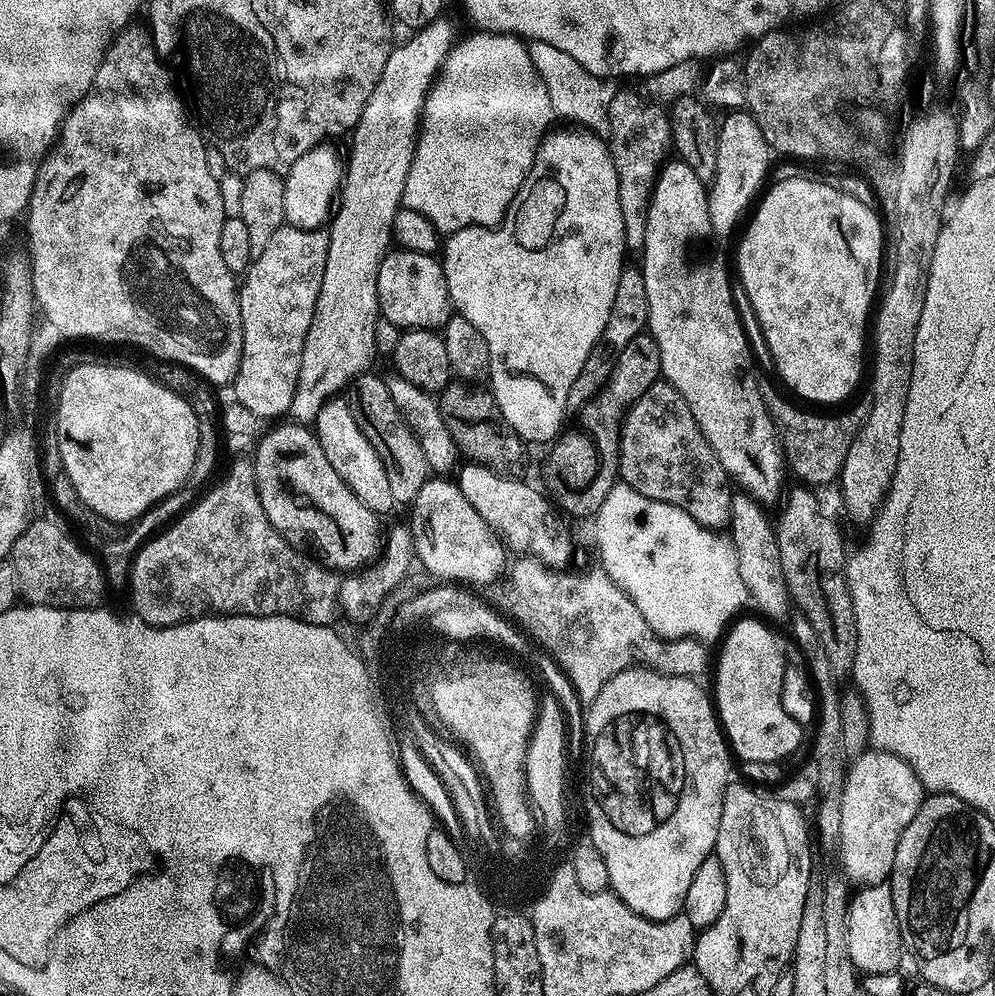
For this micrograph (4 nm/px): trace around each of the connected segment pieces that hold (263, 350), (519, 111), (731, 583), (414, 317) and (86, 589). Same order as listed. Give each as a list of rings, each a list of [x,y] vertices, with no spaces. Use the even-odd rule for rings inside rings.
[[[285,226],[278,229],[270,242],[266,242],[266,250],[255,256],[247,272],[243,273],[242,283],[238,288],[242,314],[242,354],[240,369],[237,370],[234,381],[234,400],[258,418],[280,416],[292,408],[299,384],[302,350],[306,346],[306,336],[310,334],[312,319],[316,317],[316,303],[322,290],[322,274],[326,270],[327,253],[328,234],[323,227]]]
[[[511,34],[483,35],[478,37],[477,40],[466,41],[461,48],[459,45],[453,51],[446,67],[428,91],[428,97],[424,103],[422,131],[416,142],[416,157],[412,160],[410,174],[406,178],[406,186],[404,187],[403,207],[418,210],[418,214],[426,217],[442,234],[451,234],[463,228],[495,228],[496,225],[504,221],[510,202],[514,202],[526,174],[532,169],[532,163],[537,150],[540,148],[540,143],[549,135],[550,129],[548,127],[551,126],[552,120],[554,121],[550,94],[547,93],[547,84],[534,66],[534,62],[528,53],[528,44],[521,37]]]
[[[617,482],[606,494],[606,502],[596,511],[596,544],[600,547],[600,560],[608,576],[642,610],[642,618],[665,640],[683,636],[701,642],[719,641],[726,629],[741,615],[744,603],[749,603],[747,587],[738,574],[736,548],[723,531],[703,528],[686,510],[658,502],[638,494],[628,484]]]
[[[392,250],[385,256],[378,270],[378,302],[381,317],[398,325],[402,330],[410,328],[440,330],[454,315],[443,263],[436,256],[417,252]]]
[[[33,519],[29,523],[14,542],[10,559],[18,570],[20,595],[27,603],[47,604],[50,608],[94,608],[103,601],[106,576],[101,561],[48,520]]]

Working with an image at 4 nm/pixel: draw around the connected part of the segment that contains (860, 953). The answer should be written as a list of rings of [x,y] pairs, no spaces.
[[[881,882],[878,884],[870,884],[861,887],[861,892],[858,891],[848,901],[848,926],[849,926],[849,938],[850,938],[850,958],[853,959],[853,966],[861,973],[868,974],[886,974],[887,972],[897,971],[901,966],[900,959],[906,956],[906,949],[904,946],[904,939],[900,937],[900,927],[898,926],[898,918],[896,917],[896,911],[894,910],[894,898],[892,897],[892,889],[887,883]]]

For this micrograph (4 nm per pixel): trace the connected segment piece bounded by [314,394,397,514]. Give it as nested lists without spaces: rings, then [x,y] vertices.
[[[343,395],[333,396],[324,403],[322,410],[318,410],[314,431],[322,446],[322,454],[326,454],[326,459],[330,462],[330,466],[334,466],[338,478],[342,478],[342,482],[346,482],[346,486],[350,486],[350,490],[358,494],[358,502],[362,502],[362,506],[377,514],[383,514],[397,507],[394,494],[390,491],[390,481],[386,479],[386,466],[382,466],[382,458],[378,458],[366,434],[362,434],[358,422],[354,422],[354,414]]]

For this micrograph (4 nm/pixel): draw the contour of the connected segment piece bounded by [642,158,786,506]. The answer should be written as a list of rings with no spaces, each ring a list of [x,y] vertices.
[[[672,158],[660,165],[650,198],[645,248],[642,253],[648,303],[647,331],[658,342],[658,354],[662,354],[660,371],[663,379],[672,384],[674,390],[682,394],[682,398],[686,398],[690,414],[694,414],[694,422],[698,422],[718,462],[722,462],[733,481],[738,480],[740,486],[754,499],[768,506],[776,495],[781,495],[784,472],[786,476],[786,461],[776,428],[756,390],[757,377],[752,376],[753,354],[732,300],[733,281],[728,280],[728,268],[724,265],[723,258],[712,249],[714,233],[710,222],[708,194],[709,189],[698,180],[686,162]]]

